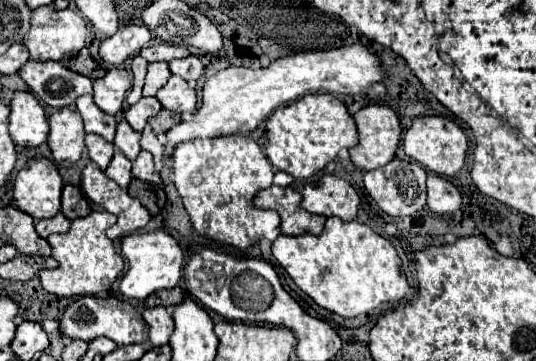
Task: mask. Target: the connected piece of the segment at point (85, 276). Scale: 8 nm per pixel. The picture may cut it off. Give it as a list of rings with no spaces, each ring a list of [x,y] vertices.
[[[90,212],[84,218],[76,218],[68,232],[48,236],[52,246],[52,258],[60,262],[56,270],[40,270],[40,280],[44,290],[60,296],[92,296],[108,292],[124,268],[122,256],[116,252],[114,242],[106,236],[106,230],[116,222],[116,216],[108,212]]]

